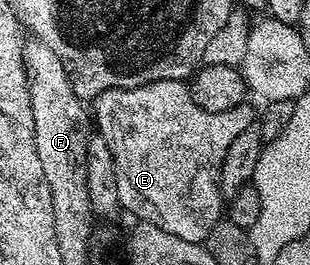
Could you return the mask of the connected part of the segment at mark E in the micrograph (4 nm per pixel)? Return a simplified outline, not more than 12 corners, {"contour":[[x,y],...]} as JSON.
{"contour":[[180,79],[93,100],[121,206],[202,243],[249,102],[208,113]]}

